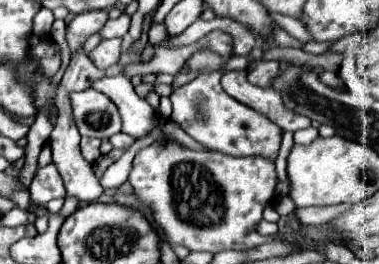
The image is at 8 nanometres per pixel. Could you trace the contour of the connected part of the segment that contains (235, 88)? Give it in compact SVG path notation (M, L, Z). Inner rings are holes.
M227 71L221 77L221 85L223 91L231 97L235 97L239 103L251 107L253 111L261 113L263 117L271 119L275 125L279 125L281 131L299 131L299 129L307 129L311 127L311 121L303 115L291 113L285 105L283 99L279 97L279 91L269 85L269 87L257 87L251 85L245 79L243 71Z

